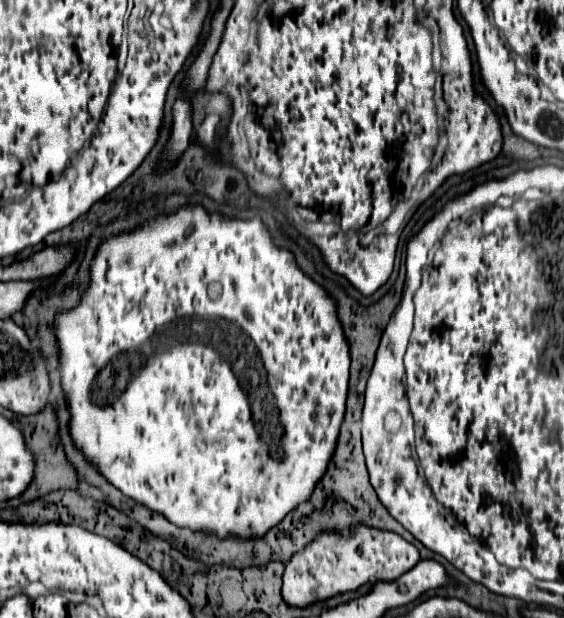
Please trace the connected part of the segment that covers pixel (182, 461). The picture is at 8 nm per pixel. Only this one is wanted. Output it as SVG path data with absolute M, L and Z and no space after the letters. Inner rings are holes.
M187 204L177 208L177 212L159 214L133 232L121 232L103 240L89 268L89 284L75 298L77 304L73 308L49 314L47 322L57 342L57 372L71 416L69 436L85 460L125 498L161 514L177 528L219 538L229 534L239 538L265 536L287 512L311 498L315 484L327 472L345 416L351 366L349 340L337 316L335 298L297 266L295 254L273 242L267 224L259 216L241 220L221 212L207 212L201 204ZM213 282L221 286L217 298L211 298L207 292L207 286Z

